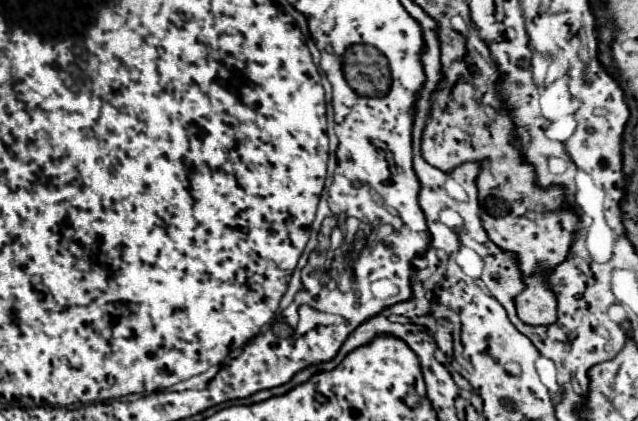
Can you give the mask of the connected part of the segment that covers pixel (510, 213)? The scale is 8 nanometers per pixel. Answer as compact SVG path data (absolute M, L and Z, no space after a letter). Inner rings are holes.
M459 77L451 95L449 95L449 105L441 113L431 113L425 129L423 129L423 141L421 141L421 153L429 165L435 165L437 169L449 171L455 165L463 161L477 159L481 161L481 173L477 177L477 189L479 189L479 217L483 223L483 229L487 231L489 239L497 243L505 251L515 251L519 257L519 267L523 271L523 279L527 283L525 291L515 297L515 307L517 307L517 317L527 323L527 325L551 325L557 319L557 301L555 295L547 289L543 271L559 265L565 261L569 247L573 243L573 233L577 227L577 217L571 211L563 209L563 189L561 187L549 187L549 189L539 189L535 187L535 171L529 163L523 161L519 147L511 143L513 139L513 123L507 113L497 113L495 119L489 119L483 109L477 109L481 101L475 99L475 87L469 79Z

